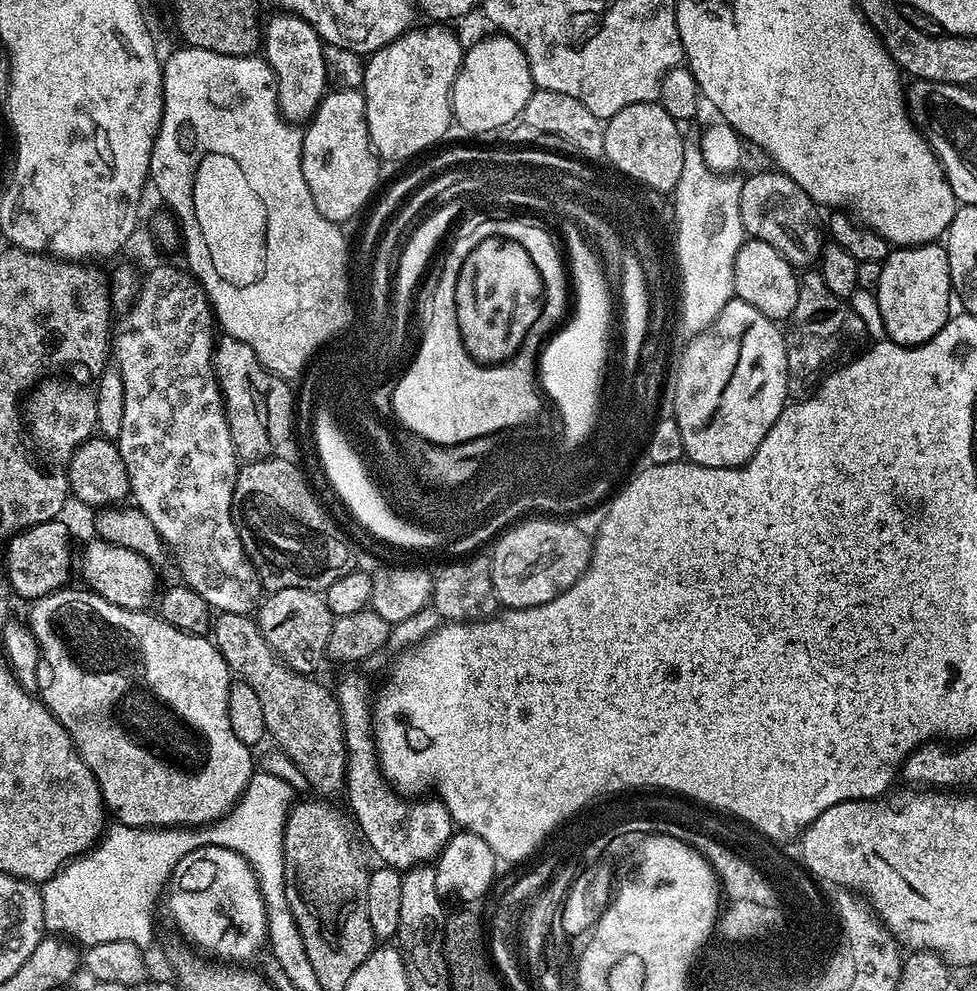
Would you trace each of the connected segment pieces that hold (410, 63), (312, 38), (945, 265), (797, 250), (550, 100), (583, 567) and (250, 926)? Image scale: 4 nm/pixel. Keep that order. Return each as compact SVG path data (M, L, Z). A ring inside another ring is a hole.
M432 22L427 25L429 28L419 28L413 26L404 32L394 42L390 42L386 46L382 46L377 52L371 53L367 57L364 65L364 101L366 102L366 122L368 123L368 137L372 140L373 149L381 161L387 160L408 160L411 156L416 156L419 152L427 150L431 144L436 144L448 132L448 127L451 129L454 124L452 114L452 87L456 81L456 75L460 69L460 63L464 61L465 45L460 45L460 40L451 32L451 27L445 26L440 22Z
M280 10L272 15L276 16L269 20L267 17L262 24L262 56L276 76L280 113L289 122L307 122L330 88L324 61L325 43L310 22L293 12Z
M933 242L900 246L889 251L888 257L882 261L880 281L874 291L878 310L882 310L884 336L893 344L915 346L926 343L946 326L950 319L948 307L952 300L954 304L947 247Z
M771 171L756 172L753 176L743 177L740 185L740 213L742 214L742 226L745 233L753 240L761 240L770 246L774 246L774 250L778 250L778 254L782 254L782 258L786 258L793 266L815 265L819 261L821 251L826 243L822 216L820 220L819 214L816 213L818 205L816 201L809 198L806 190L799 188L784 172Z
M541 88L533 91L532 97L506 122L506 126L498 126L490 136L500 146L531 146L533 149L545 149L553 153L571 154L588 162L600 160L604 154L604 125L578 98L570 98L570 94L558 94L554 90Z
M540 518L544 520L521 519L500 533L498 539L491 545L490 563L492 565L492 581L496 591L496 599L505 609L533 608L542 606L558 594L562 594L570 586L578 582L578 578L588 569L592 560L591 535L587 536L576 524L567 524L564 518Z
M213 844L186 854L166 885L166 900L167 896L168 912L177 930L201 953L240 966L265 951L268 942L266 906L256 872L242 854Z

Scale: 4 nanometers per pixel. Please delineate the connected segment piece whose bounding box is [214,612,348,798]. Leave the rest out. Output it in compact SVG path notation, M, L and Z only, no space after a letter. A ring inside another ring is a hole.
M219 613L214 620L214 643L216 649L226 658L229 668L238 674L243 683L258 694L258 702L262 702L262 718L266 718L265 733L269 737L280 740L279 751L288 756L296 764L298 770L308 779L313 789L317 788L319 795L324 798L336 798L346 788L348 774L348 747L344 741L344 727L342 726L342 710L336 701L336 693L318 681L312 680L311 675L295 672L280 661L279 656L266 642L260 632L259 623L251 615Z

